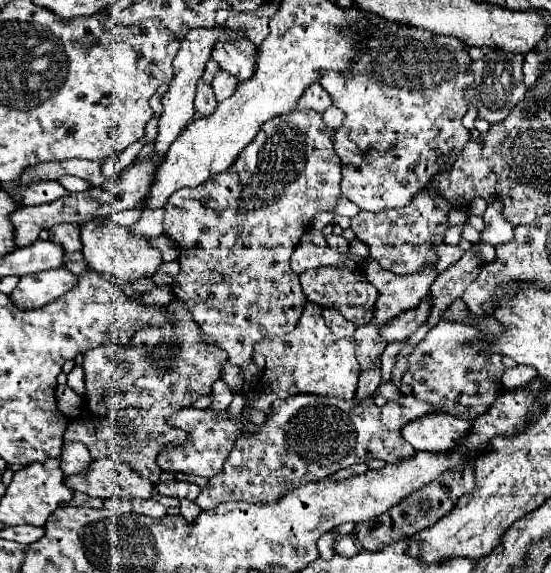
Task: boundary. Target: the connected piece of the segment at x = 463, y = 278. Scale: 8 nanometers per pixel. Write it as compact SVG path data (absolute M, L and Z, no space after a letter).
M471 246L471 250L467 250L463 254L461 260L457 260L455 264L451 264L445 272L441 272L437 276L437 280L433 282L431 286L431 296L433 296L433 312L431 316L427 318L427 322L417 330L413 332L409 338L407 338L407 344L405 348L401 350L399 358L397 358L397 366L393 368L393 376L391 376L391 382L399 388L401 384L401 376L407 372L407 362L405 362L405 356L413 352L413 348L425 338L425 334L429 332L429 328L433 328L439 320L441 320L441 314L443 310L457 298L463 296L467 284L471 284L471 280L475 280L475 276L479 276L479 268L483 266L483 260L477 252L475 246Z

